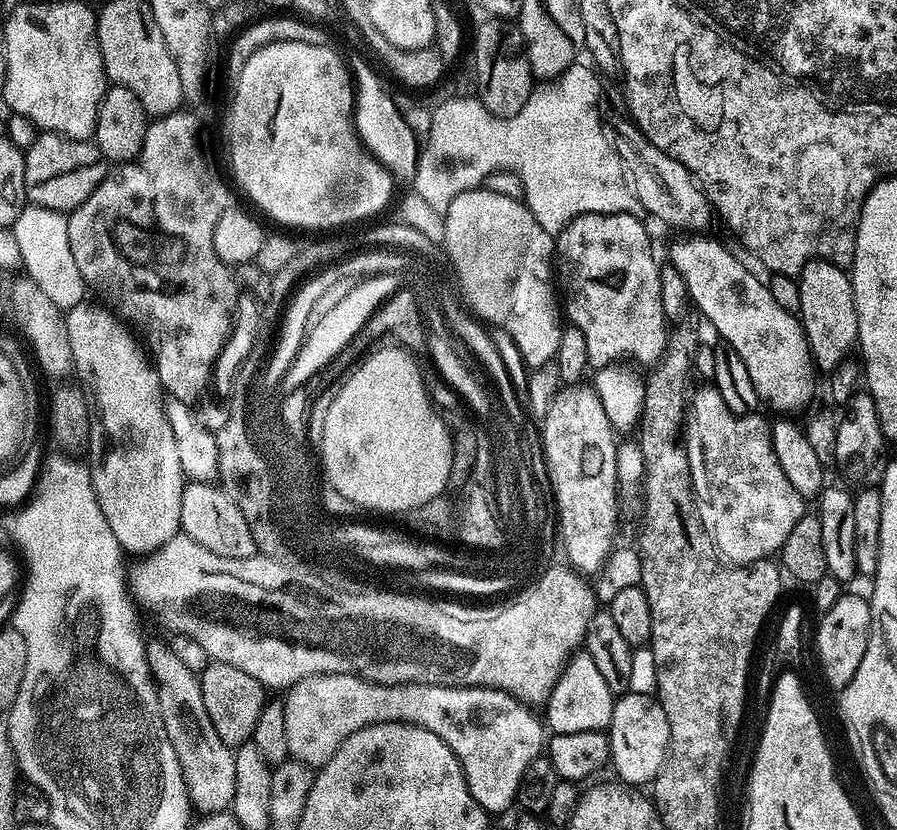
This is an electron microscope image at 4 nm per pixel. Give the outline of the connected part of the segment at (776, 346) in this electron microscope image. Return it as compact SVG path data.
M692 234L689 235L692 236L689 238L689 240L674 241L668 248L667 259L678 270L678 274L682 274L682 278L688 287L688 295L692 298L695 311L697 313L700 311L701 314L704 315L710 323L712 323L713 330L716 331L722 339L724 339L721 341L723 341L727 347L734 349L734 351L736 351L738 354L738 358L742 358L742 363L744 363L746 366L746 371L748 371L750 374L750 382L754 382L754 390L760 396L761 401L763 401L765 405L768 403L770 407L777 408L777 410L780 411L777 413L792 414L792 411L794 411L795 408L802 407L803 404L811 398L812 391L814 391L816 388L816 376L818 377L817 369L812 363L812 355L808 350L808 343L804 338L804 327L800 325L799 319L797 319L793 313L782 310L782 306L778 306L778 302L774 302L774 298L770 294L767 283L765 283L763 279L760 281L759 278L756 277L755 274L752 273L751 270L748 269L747 266L744 265L743 262L740 261L739 258L736 257L735 254L723 244L722 241L711 240L710 237L704 235L708 234Z

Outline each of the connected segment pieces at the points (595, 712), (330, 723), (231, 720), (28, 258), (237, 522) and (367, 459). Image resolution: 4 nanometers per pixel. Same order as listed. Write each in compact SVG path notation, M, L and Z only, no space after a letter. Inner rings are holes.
M580 650L568 657L566 665L560 670L554 687L548 695L544 713L547 727L554 733L584 733L586 730L601 731L607 729L610 718L613 716L613 706L615 695L609 690L608 684L604 680L598 666L594 666L594 658L590 654Z
M331 672L328 676L308 676L305 680L298 681L287 689L282 701L285 710L286 746L291 759L322 766L335 754L338 746L342 746L342 742L350 738L350 734L366 726L386 722L413 724L430 730L430 734L438 734L438 738L442 738L442 742L450 746L462 766L466 786L470 786L470 794L474 794L476 801L489 814L504 812L516 804L518 782L522 782L522 773L546 748L546 728L541 717L536 717L532 713L535 711L524 701L501 688L451 688L441 684L376 684L372 680L365 680L363 676L340 676L337 672Z
M210 662L199 673L202 702L206 706L206 714L210 714L210 722L214 730L218 730L218 738L226 742L230 749L237 749L241 744L252 740L255 726L266 703L266 689L258 682L258 678L250 678L246 670L238 670L233 664Z
M26 206L16 219L14 231L18 238L18 250L22 250L20 259L23 271L38 287L47 294L50 302L62 310L85 303L86 285L82 274L74 263L74 254L70 254L70 234L68 217L65 213L46 210L35 206Z
M188 482L185 483L181 496L180 526L183 535L194 538L194 542L222 558L246 558L257 555L250 526L244 517L245 512L238 510L236 501L228 497L227 491L221 490L212 482Z
M395 346L396 348L382 347L377 347L371 354L365 355L349 371L345 379L345 386L342 387L337 396L333 396L328 401L327 407L323 409L321 445L324 448L327 465L322 469L322 472L325 477L328 475L326 477L327 483L336 488L350 502L356 503L360 510L365 510L365 508L373 508L376 512L408 512L411 508L420 510L440 493L443 493L448 486L448 475L450 474L452 460L452 433L449 426L445 424L441 413L437 411L432 400L429 399L427 390L424 389L422 374L420 373L421 365L418 361L416 362L417 357L400 346Z

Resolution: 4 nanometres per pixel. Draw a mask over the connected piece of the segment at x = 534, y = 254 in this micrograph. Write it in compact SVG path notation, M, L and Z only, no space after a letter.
M485 186L474 188L471 192L463 192L458 198L454 198L454 202L450 202L450 206L444 212L443 247L446 249L447 259L450 262L452 259L452 268L456 271L454 276L458 281L459 291L461 293L464 291L464 296L468 299L469 305L467 304L467 307L481 321L487 322L486 320L489 320L494 327L501 328L516 343L516 348L520 351L521 358L524 359L525 369L531 370L538 366L546 366L553 363L558 354L558 342L560 341L560 333L562 331L562 323L560 324L562 308L558 303L558 288L554 283L554 236L553 233L542 230L542 226L538 226L538 218L534 218L534 214L529 210L528 205L514 197L504 197L498 193L492 193Z

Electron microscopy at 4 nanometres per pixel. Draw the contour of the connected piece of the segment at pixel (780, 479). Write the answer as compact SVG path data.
M715 386L700 388L690 396L690 419L683 435L692 467L692 491L699 504L700 521L712 540L717 553L729 565L747 566L755 560L775 557L798 520L806 513L806 498L794 490L790 478L782 474L774 454L769 423L760 414L736 416L722 402L722 394Z

